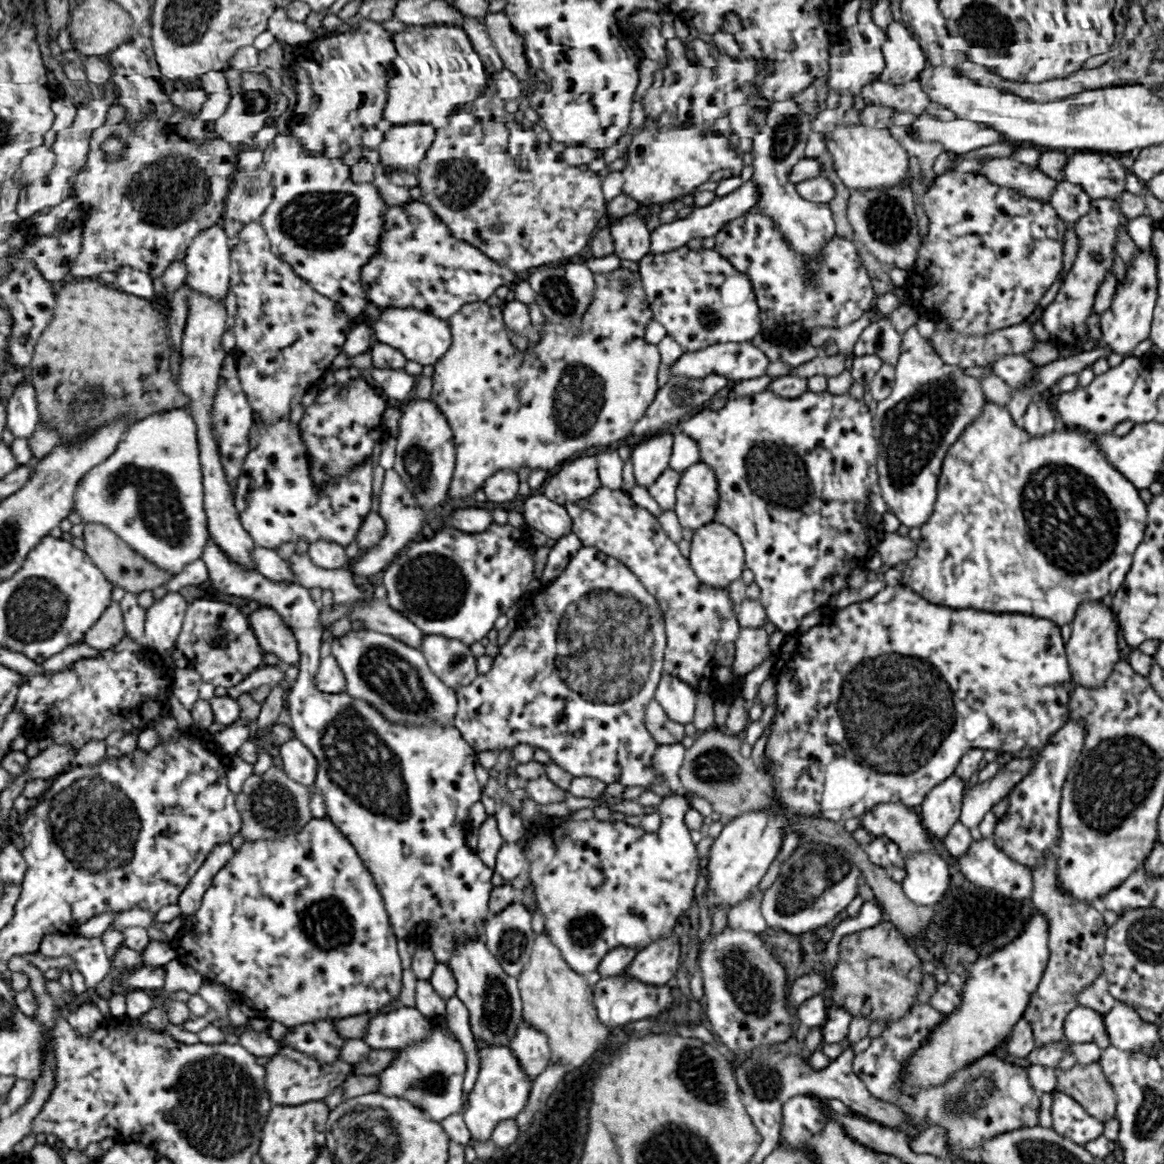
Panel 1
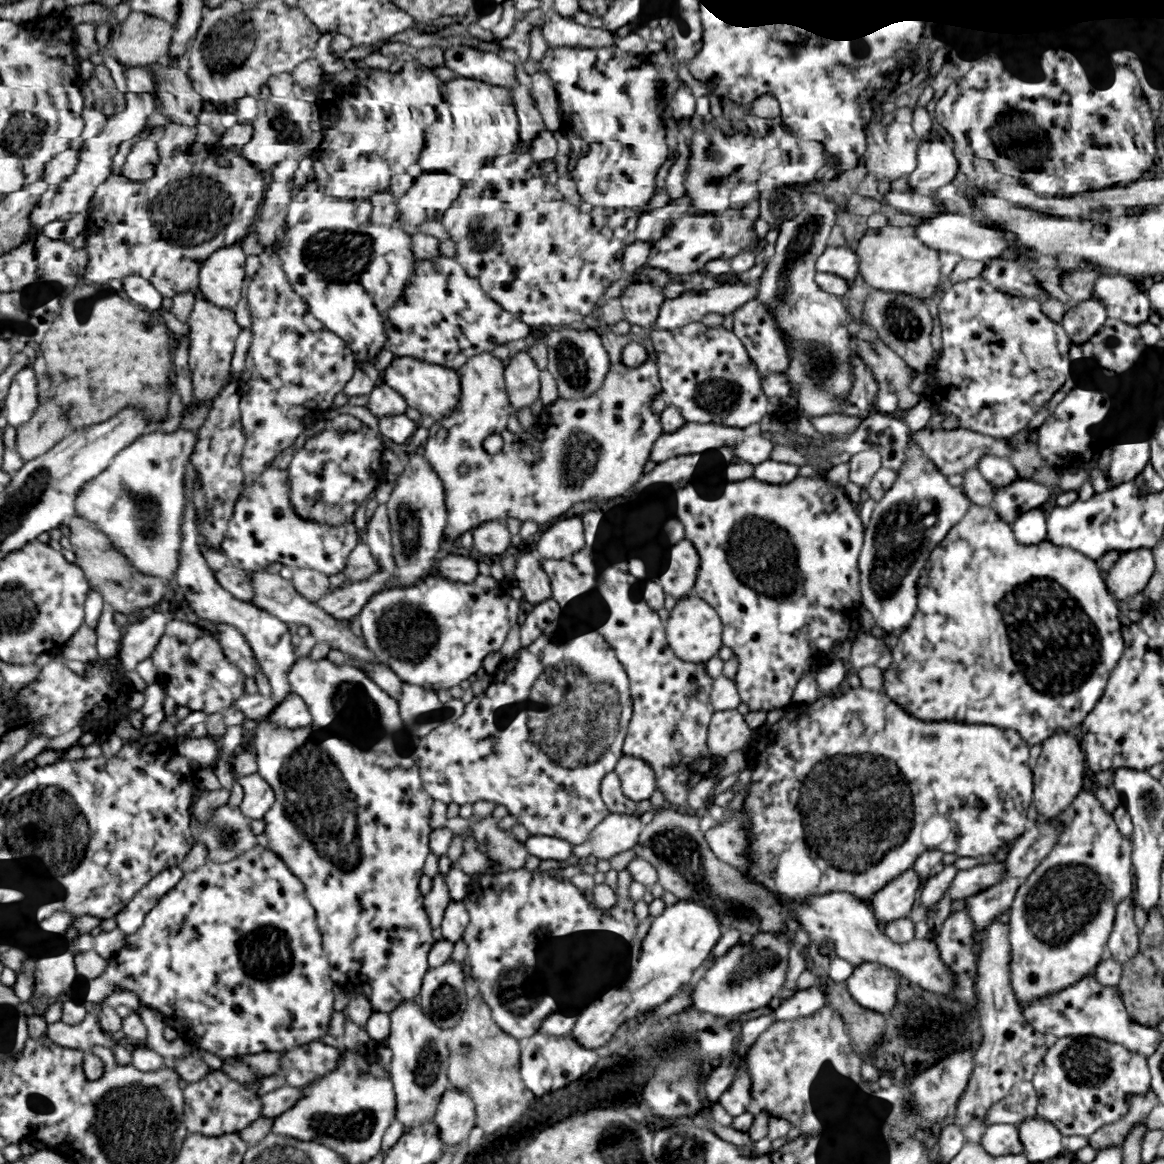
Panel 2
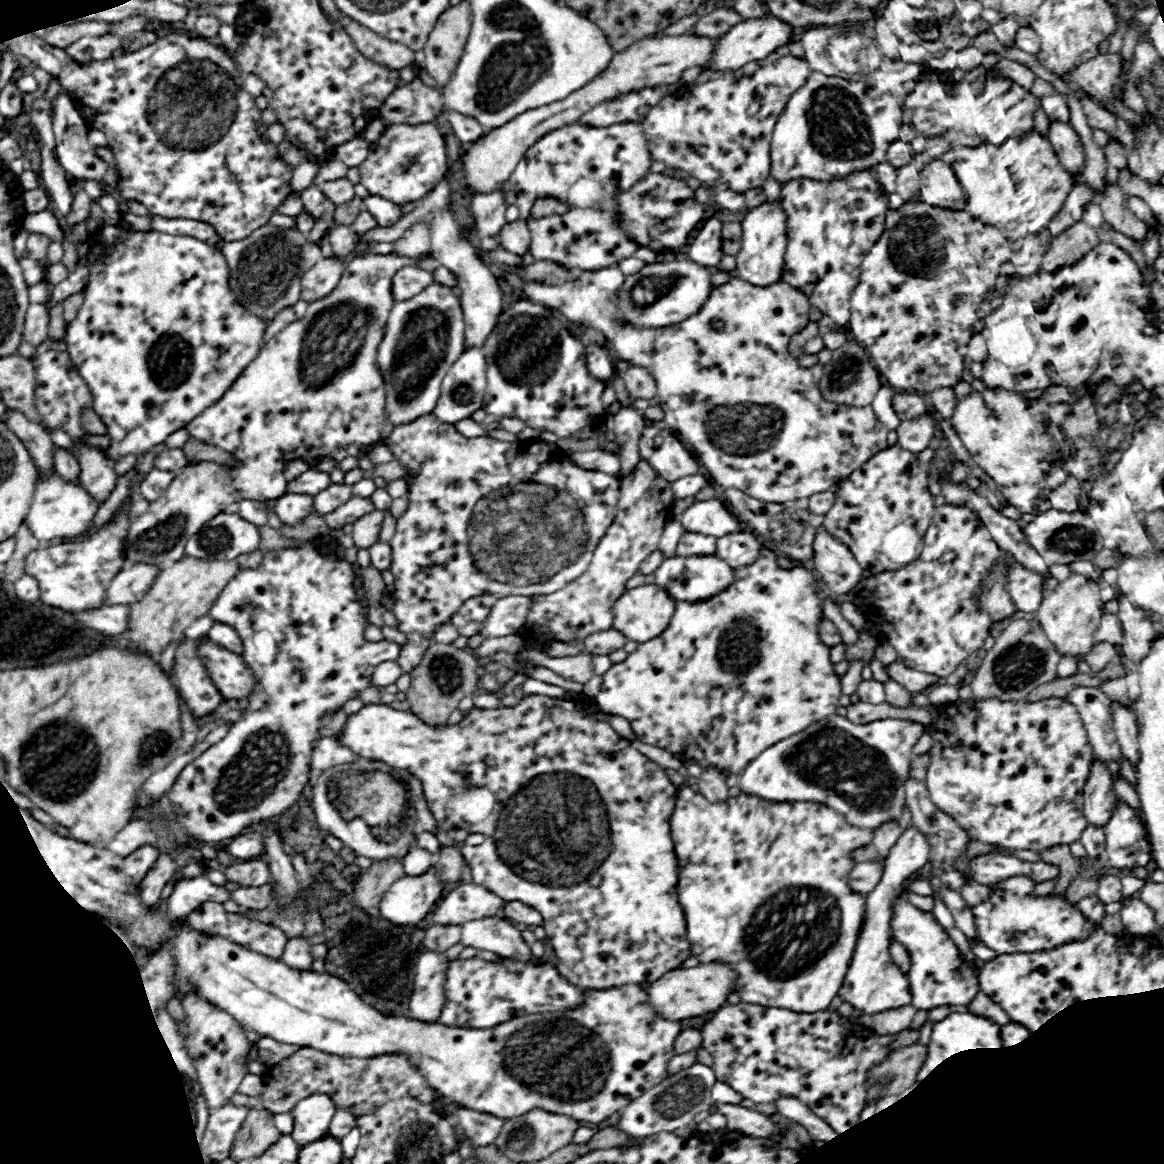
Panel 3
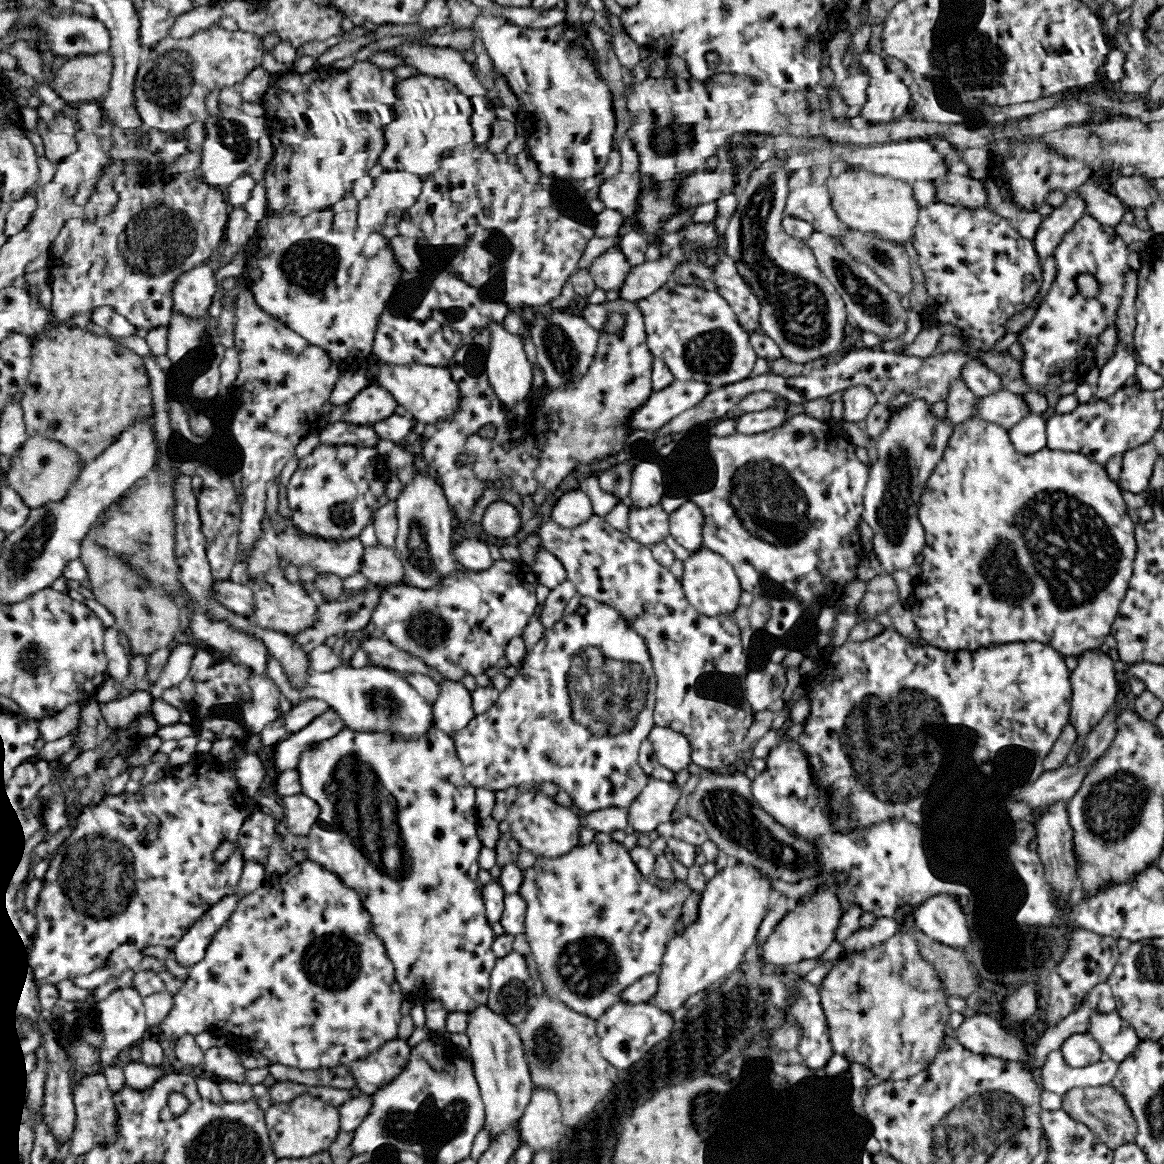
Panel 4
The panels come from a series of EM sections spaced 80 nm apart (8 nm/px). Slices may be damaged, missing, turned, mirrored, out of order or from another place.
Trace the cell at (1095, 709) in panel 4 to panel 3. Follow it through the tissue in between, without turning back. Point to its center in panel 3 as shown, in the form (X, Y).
(684, 992)

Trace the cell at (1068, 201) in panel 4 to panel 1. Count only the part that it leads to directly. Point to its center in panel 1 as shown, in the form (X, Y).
(1070, 202)

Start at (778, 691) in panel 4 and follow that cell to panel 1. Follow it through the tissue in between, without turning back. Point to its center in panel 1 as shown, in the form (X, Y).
(752, 647)

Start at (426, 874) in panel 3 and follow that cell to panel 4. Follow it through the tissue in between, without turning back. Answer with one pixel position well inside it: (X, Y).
(940, 917)

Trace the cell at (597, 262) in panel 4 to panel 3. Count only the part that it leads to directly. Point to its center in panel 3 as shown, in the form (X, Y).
(913, 434)

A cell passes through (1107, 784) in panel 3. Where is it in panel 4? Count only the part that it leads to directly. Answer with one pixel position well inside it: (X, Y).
(952, 190)

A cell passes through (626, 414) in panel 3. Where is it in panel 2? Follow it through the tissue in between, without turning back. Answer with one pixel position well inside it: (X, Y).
(531, 578)

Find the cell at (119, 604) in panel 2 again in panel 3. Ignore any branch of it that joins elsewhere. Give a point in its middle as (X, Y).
(443, 50)

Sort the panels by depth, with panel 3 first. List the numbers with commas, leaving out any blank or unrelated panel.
3, 1, 2, 4

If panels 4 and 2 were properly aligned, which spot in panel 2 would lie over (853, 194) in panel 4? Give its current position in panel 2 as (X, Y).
(888, 259)

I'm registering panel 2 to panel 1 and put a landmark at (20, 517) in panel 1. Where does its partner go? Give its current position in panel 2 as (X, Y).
(6, 518)

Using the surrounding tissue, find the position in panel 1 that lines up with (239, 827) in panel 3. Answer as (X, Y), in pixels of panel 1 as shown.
(792, 1009)

